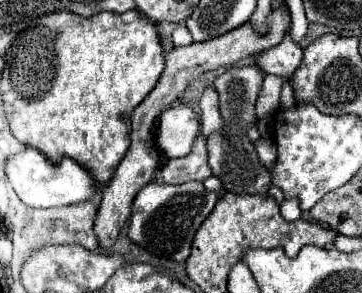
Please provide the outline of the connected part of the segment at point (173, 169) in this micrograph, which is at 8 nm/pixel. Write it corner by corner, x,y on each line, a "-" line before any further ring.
200,136
192,148
192,152
184,158
174,158
168,160
162,170
160,176
166,184
184,184
190,180
206,180
208,176
212,176
212,170
206,162
208,152
206,152
206,136

